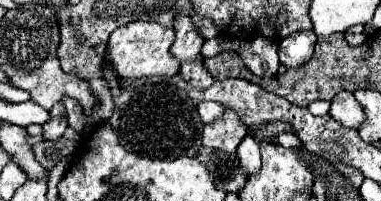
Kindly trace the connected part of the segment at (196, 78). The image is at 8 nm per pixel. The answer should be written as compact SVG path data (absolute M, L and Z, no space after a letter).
M200 55L198 59L194 59L194 61L184 61L182 63L182 67L180 67L180 75L188 81L188 83L192 83L194 87L198 87L198 89L206 89L206 87L210 87L212 85L212 77L210 77L210 71L206 69L206 65L204 65L204 57Z

